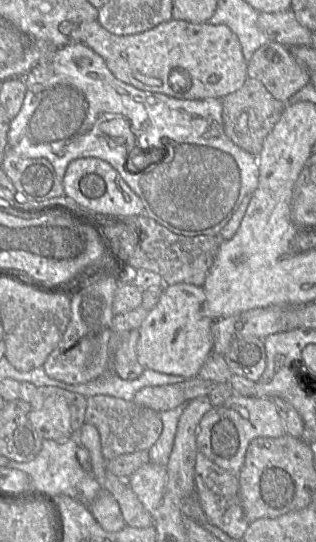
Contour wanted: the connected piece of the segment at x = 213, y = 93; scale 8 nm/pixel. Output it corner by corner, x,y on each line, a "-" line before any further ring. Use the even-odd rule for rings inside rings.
171,19
142,33
118,36
108,32
98,21
92,21
81,26
81,43
101,56
113,75
123,83
177,99
222,99
241,88
247,79
248,62
243,57
240,42
225,25

